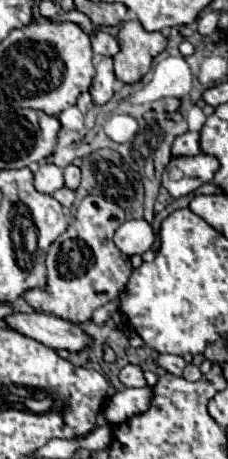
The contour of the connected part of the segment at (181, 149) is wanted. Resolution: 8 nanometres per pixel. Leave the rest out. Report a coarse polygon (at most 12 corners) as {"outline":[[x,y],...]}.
{"outline":[[185,132],[173,144],[173,154],[201,152],[199,132]]}

